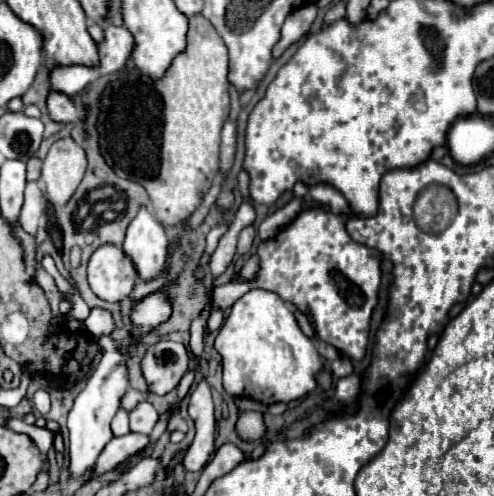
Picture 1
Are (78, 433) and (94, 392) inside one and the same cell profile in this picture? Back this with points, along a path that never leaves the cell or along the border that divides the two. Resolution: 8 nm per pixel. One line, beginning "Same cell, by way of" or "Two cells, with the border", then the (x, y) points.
Same cell, by way of (81, 413)

